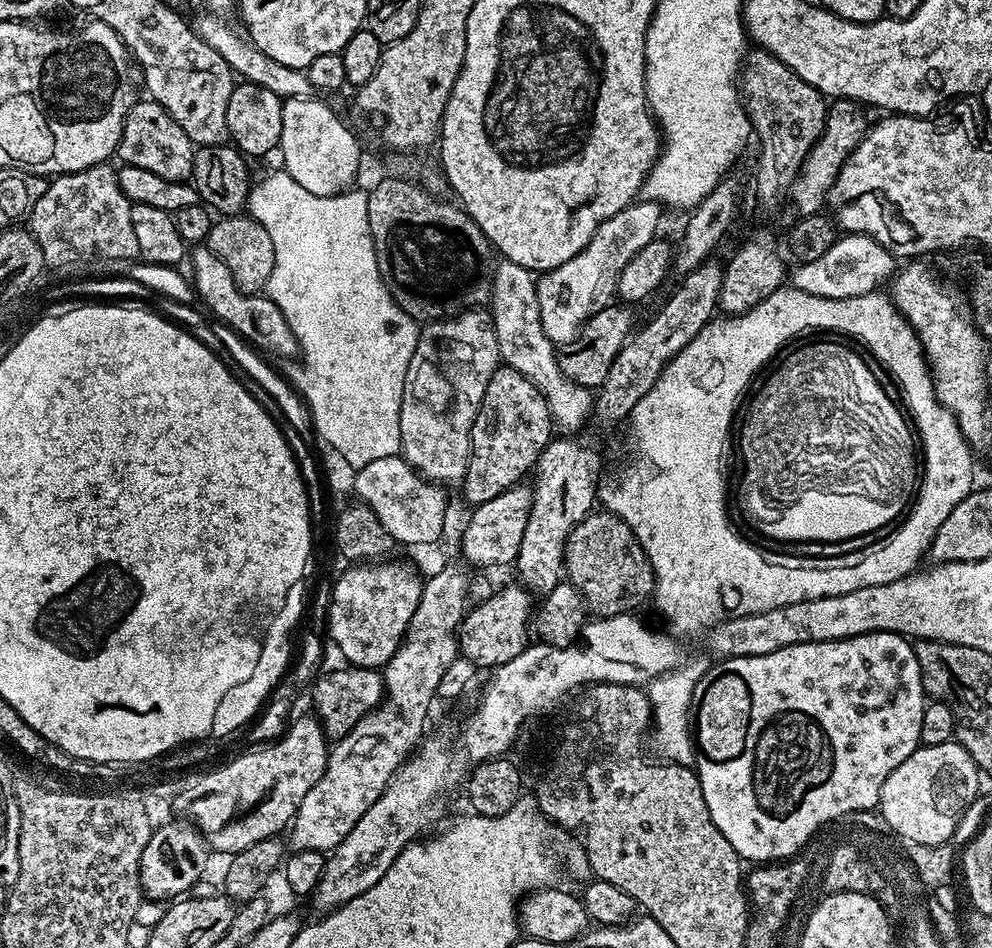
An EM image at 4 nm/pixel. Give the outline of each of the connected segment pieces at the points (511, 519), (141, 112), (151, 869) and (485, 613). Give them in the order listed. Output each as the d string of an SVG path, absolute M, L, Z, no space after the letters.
M524 482L516 484L510 490L503 491L489 502L477 505L473 509L459 549L467 565L476 566L474 568L488 568L484 566L515 563L522 544L522 535L525 534L526 522L529 521L530 506L533 504L532 488L526 485Z
M140 98L126 114L116 156L120 164L142 166L142 170L150 170L150 174L158 174L158 178L187 181L192 175L193 151L192 139L170 118L166 109L154 99Z
M172 820L161 828L159 825L142 852L140 889L149 901L168 902L173 898L183 897L196 882L205 879L204 867L208 864L210 849L195 823L184 820Z
M513 582L509 588L493 591L490 598L469 607L460 624L460 650L463 659L476 664L477 669L494 670L499 664L518 658L530 643L530 621L534 616L534 600L519 583Z

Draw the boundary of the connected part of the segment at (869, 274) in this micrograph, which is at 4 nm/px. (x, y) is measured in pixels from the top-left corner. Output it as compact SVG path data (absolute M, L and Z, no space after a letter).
M844 234L836 239L830 250L826 250L826 254L822 254L822 258L814 262L796 264L794 270L796 273L793 276L791 273L790 276L791 287L802 290L806 294L814 294L818 298L837 300L854 298L883 289L896 275L898 260L878 242L874 242L874 238Z

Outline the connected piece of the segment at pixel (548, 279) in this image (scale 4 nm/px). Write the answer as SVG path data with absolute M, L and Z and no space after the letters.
M641 199L623 208L614 218L602 222L590 242L570 262L562 262L554 270L537 279L538 308L542 310L542 330L557 346L567 346L579 337L588 319L609 307L617 299L619 275L626 264L647 243L657 239L661 205Z

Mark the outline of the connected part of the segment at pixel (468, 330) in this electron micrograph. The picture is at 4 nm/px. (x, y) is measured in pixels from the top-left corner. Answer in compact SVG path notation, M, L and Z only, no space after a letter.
M464 310L455 316L449 316L442 320L434 320L425 323L420 328L420 337L414 346L414 358L410 358L410 366L406 370L406 382L404 383L404 397L402 398L402 410L400 411L400 450L399 455L410 467L420 473L426 480L433 481L441 486L449 486L455 482L463 481L468 472L468 459L472 456L472 428L476 425L476 419L480 413L480 407L486 394L486 386L502 361L498 350L498 334L492 325L492 317L484 310Z

